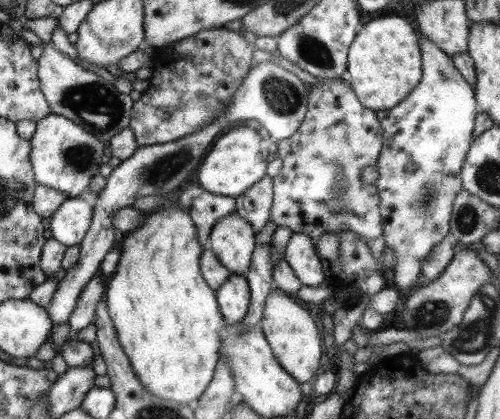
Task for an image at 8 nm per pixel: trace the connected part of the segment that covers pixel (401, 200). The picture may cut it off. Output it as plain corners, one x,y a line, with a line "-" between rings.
424,36
422,38
422,49
423,49
423,78
421,83
407,95
406,99
403,99
397,107
390,109
385,109
378,111
378,120
380,121
382,127
384,128
384,146
382,147
382,152
379,155
378,163
376,168
379,171
379,178
374,184
381,193
381,211
382,216
385,218
385,237
386,237
386,246
391,247
396,254
396,264
394,265
393,270
390,271
390,276
393,277
392,285
395,288
398,288
399,294
404,297
407,293
403,290
415,290
417,282
419,282
419,274
422,274
423,262
427,260
429,252
435,248
435,245
438,245
450,234
450,220
453,214
453,204
454,200
458,196
458,192
462,190
462,164
466,160
466,156
470,152
470,148
474,142
474,124
476,123
477,116
479,113
478,101
476,99
476,94
474,92
473,86
469,84
466,80
466,77
458,71
458,67
454,64
454,59
444,50
440,49
438,45
433,44
429,37

